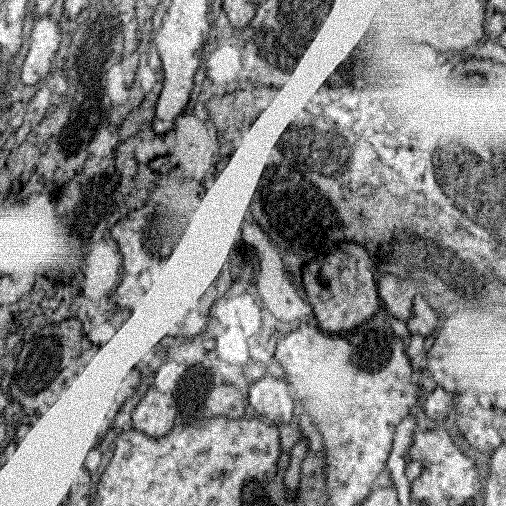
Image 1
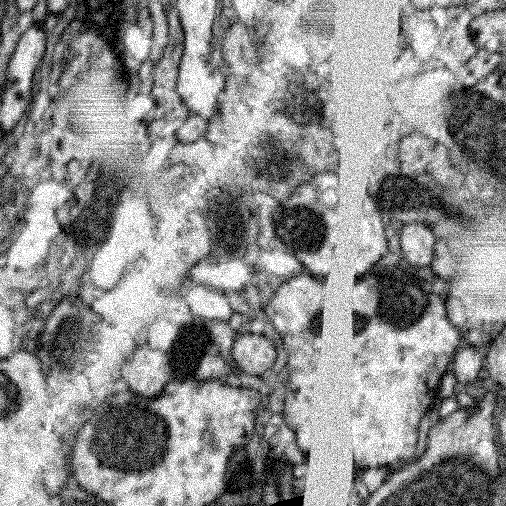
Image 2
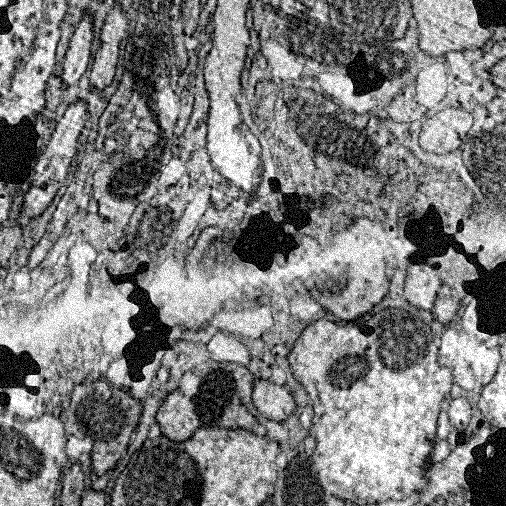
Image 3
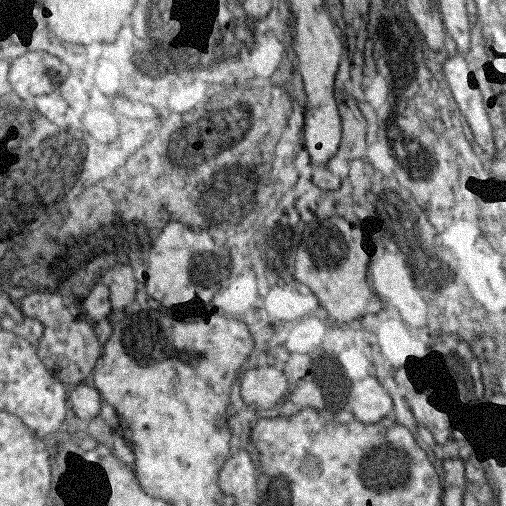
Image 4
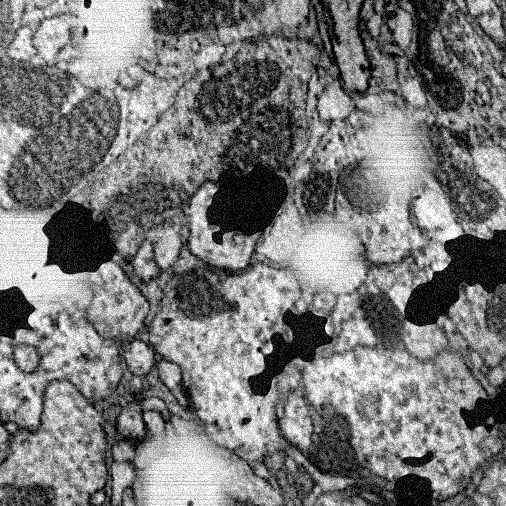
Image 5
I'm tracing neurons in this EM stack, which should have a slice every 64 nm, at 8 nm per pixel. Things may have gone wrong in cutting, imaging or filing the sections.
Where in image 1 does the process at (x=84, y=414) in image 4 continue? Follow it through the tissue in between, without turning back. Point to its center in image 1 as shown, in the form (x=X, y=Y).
(x=439, y=403)

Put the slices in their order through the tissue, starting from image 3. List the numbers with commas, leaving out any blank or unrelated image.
3, 2, 4, 5, 1

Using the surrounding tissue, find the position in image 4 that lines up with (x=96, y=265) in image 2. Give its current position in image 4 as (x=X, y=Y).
(x=426, y=312)

